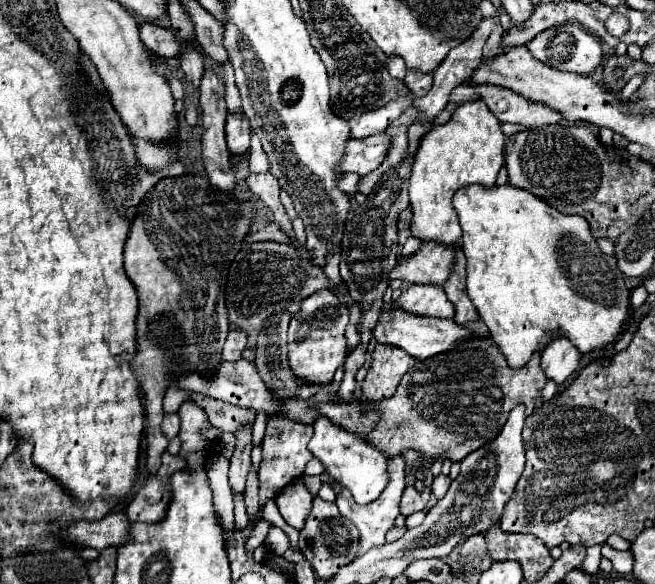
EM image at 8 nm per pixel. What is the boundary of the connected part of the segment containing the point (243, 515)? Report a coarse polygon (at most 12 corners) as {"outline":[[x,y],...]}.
{"outline":[[234,495],[235,524],[243,530],[249,522],[244,497]]}

